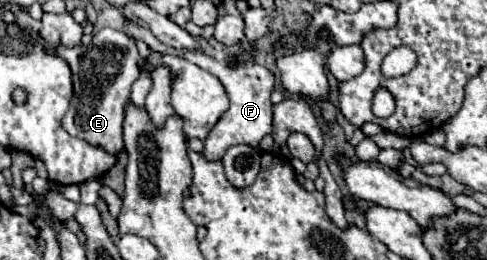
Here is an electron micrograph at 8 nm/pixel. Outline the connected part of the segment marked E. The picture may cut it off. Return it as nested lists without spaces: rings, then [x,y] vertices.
[[[98,31],[92,39],[92,45],[84,47],[76,45],[72,49],[68,47],[58,47],[56,51],[70,67],[72,71],[72,85],[74,85],[74,97],[70,101],[70,109],[62,121],[62,127],[76,139],[86,141],[92,147],[100,147],[110,155],[120,155],[122,153],[122,119],[124,119],[124,107],[126,101],[130,97],[130,87],[134,83],[134,79],[140,75],[140,53],[134,45],[134,41],[120,31]]]

